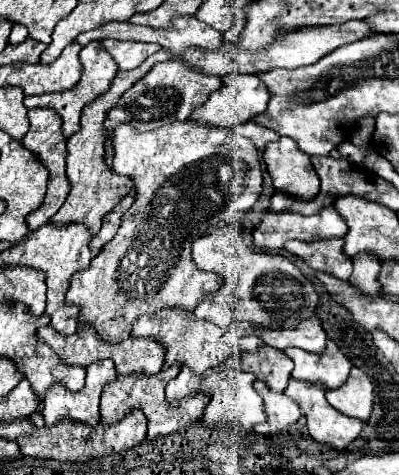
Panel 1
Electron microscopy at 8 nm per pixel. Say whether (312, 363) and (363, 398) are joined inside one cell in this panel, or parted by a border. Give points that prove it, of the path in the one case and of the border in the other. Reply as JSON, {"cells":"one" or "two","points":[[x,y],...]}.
{"cells":"two","points":[[326,389],[337,389],[339,388],[339,386],[345,385],[345,382],[349,377],[352,367]]}

